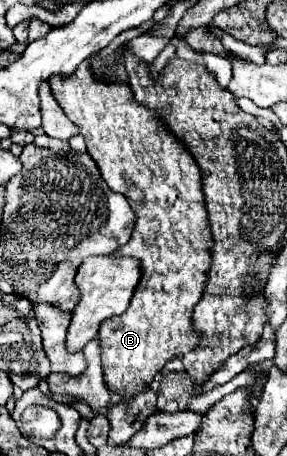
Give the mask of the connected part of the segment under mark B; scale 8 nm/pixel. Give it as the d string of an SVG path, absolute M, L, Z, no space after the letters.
M85 59L71 75L51 75L49 85L65 115L81 129L87 151L95 159L109 189L125 195L137 215L137 225L129 243L119 247L119 251L113 255L139 259L143 277L135 289L135 295L131 297L129 309L123 315L105 321L99 329L103 381L109 391L119 393L123 399L131 399L149 389L153 377L169 359L183 357L199 347L201 335L193 327L193 307L199 303L203 287L207 285L207 271L211 267L209 251L213 249L213 241L205 213L201 169L191 151L185 149L163 123L163 113L147 109L135 101L127 81L103 81L101 77L93 75L89 63L91 59Z

